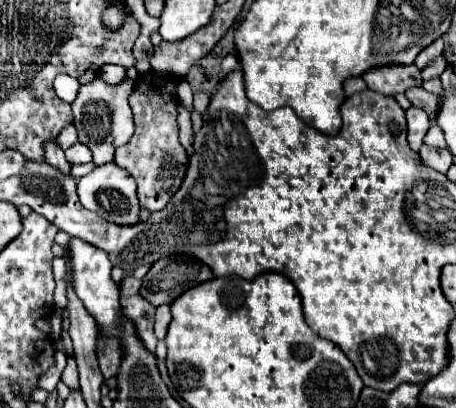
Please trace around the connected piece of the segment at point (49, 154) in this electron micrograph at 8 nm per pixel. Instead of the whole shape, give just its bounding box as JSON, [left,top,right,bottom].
[44,141,70,175]

